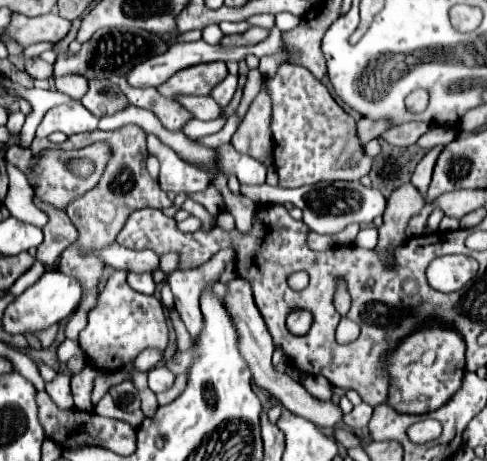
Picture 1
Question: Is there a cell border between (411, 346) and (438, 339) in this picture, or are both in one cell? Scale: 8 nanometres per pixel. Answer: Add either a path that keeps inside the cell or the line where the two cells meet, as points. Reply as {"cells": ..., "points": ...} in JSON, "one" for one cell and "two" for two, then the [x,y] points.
{"cells":"one","points":[[421,343]]}

